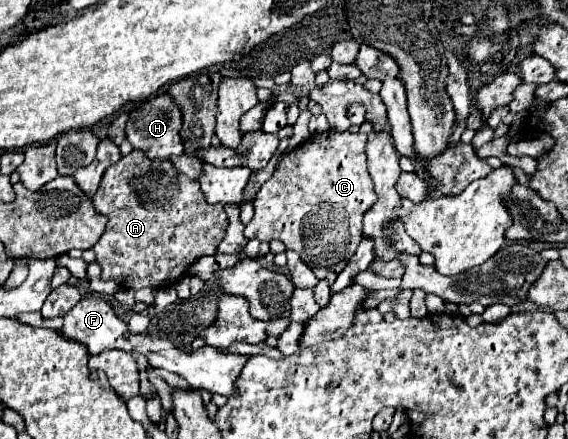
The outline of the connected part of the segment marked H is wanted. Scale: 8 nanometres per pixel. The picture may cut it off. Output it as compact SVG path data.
M166 93L154 95L150 101L144 101L140 107L130 111L130 119L126 123L126 139L148 159L170 159L172 155L182 155L182 141L178 139L180 121L182 119L178 109L174 103L170 103L170 99L166 99Z

